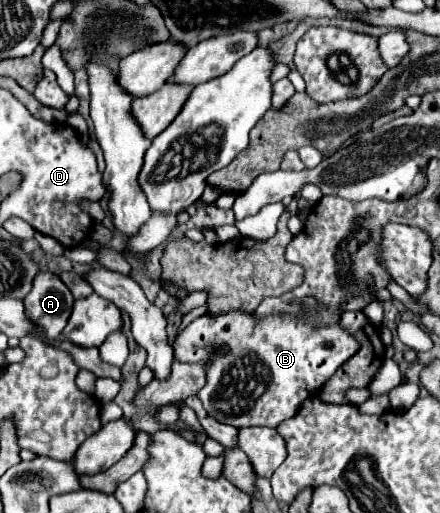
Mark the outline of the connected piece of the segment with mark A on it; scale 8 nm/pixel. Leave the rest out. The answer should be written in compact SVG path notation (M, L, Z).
M39 272L31 292L23 298L23 304L29 320L33 320L49 338L57 338L67 326L75 298L57 274Z

